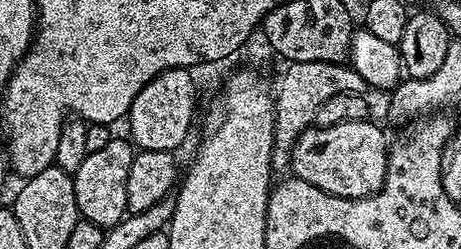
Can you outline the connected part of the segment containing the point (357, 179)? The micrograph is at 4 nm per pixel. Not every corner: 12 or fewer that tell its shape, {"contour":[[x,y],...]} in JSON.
{"contour":[[374,121],[309,127],[290,173],[333,196],[383,187],[389,138]]}

